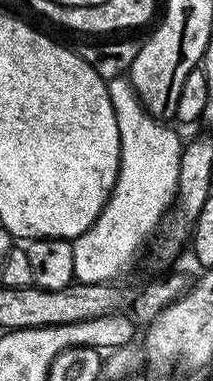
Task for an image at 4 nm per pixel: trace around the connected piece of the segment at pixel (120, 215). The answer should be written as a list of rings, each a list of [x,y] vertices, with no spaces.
[[[127,75],[107,81],[110,106],[118,118],[120,165],[114,190],[98,218],[72,241],[75,283],[115,281],[136,260],[148,239],[161,227],[176,199],[182,139],[171,123],[155,120],[142,106]]]

